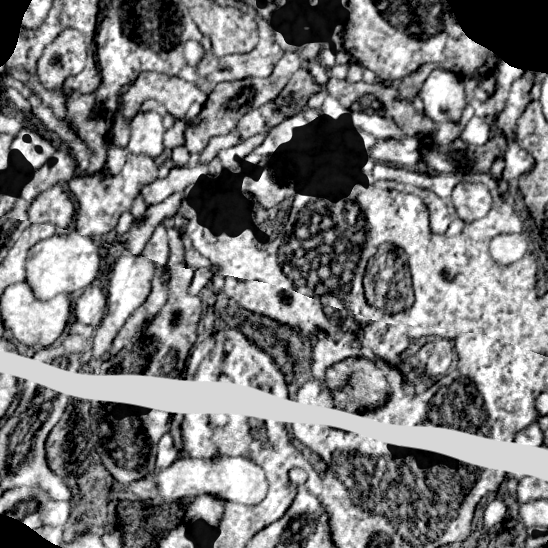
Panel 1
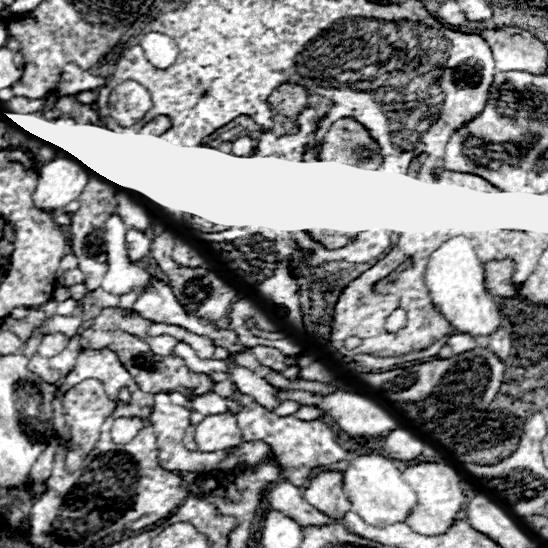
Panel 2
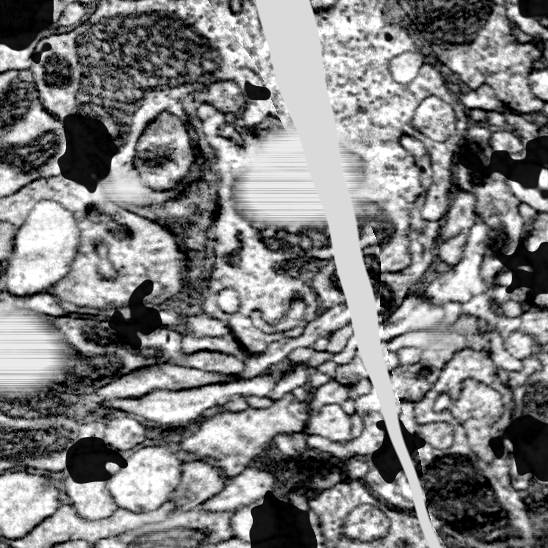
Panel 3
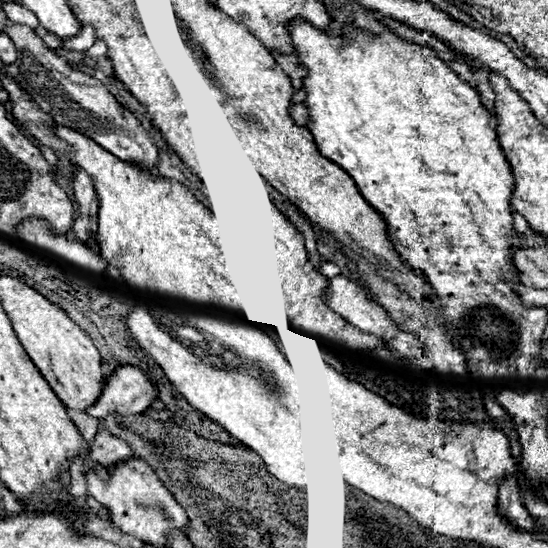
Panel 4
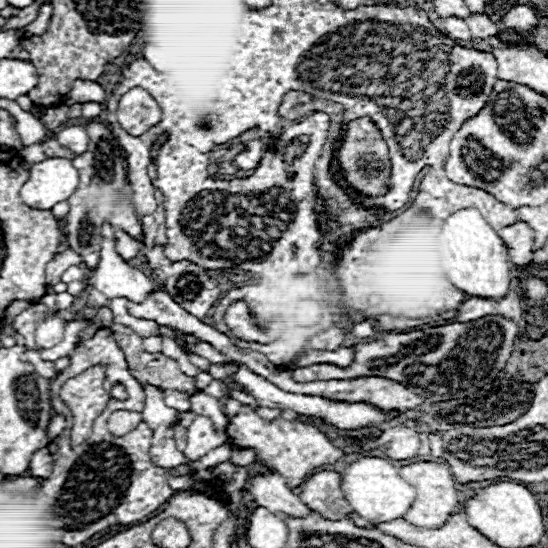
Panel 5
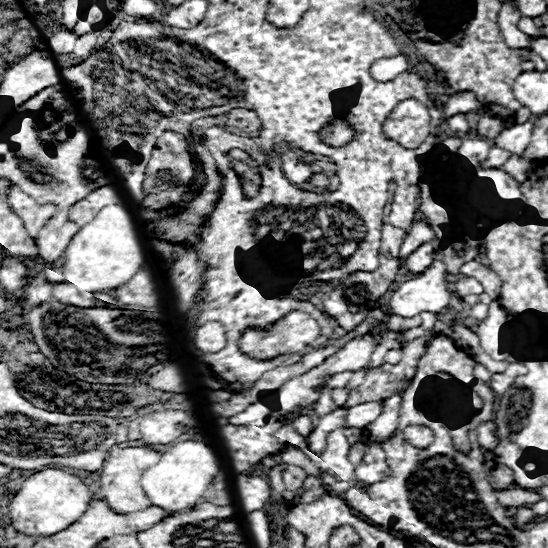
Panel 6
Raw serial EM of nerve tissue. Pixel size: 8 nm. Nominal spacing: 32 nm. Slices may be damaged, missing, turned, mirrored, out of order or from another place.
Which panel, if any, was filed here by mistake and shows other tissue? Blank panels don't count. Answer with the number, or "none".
4

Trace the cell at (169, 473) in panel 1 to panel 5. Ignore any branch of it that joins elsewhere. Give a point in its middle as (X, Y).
(474, 257)

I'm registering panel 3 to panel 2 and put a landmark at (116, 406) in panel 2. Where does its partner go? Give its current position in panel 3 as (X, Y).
(449, 412)

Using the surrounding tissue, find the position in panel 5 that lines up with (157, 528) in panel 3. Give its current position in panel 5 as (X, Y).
(360, 535)

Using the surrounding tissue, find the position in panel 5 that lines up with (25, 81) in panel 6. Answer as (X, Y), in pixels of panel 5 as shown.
(542, 79)

